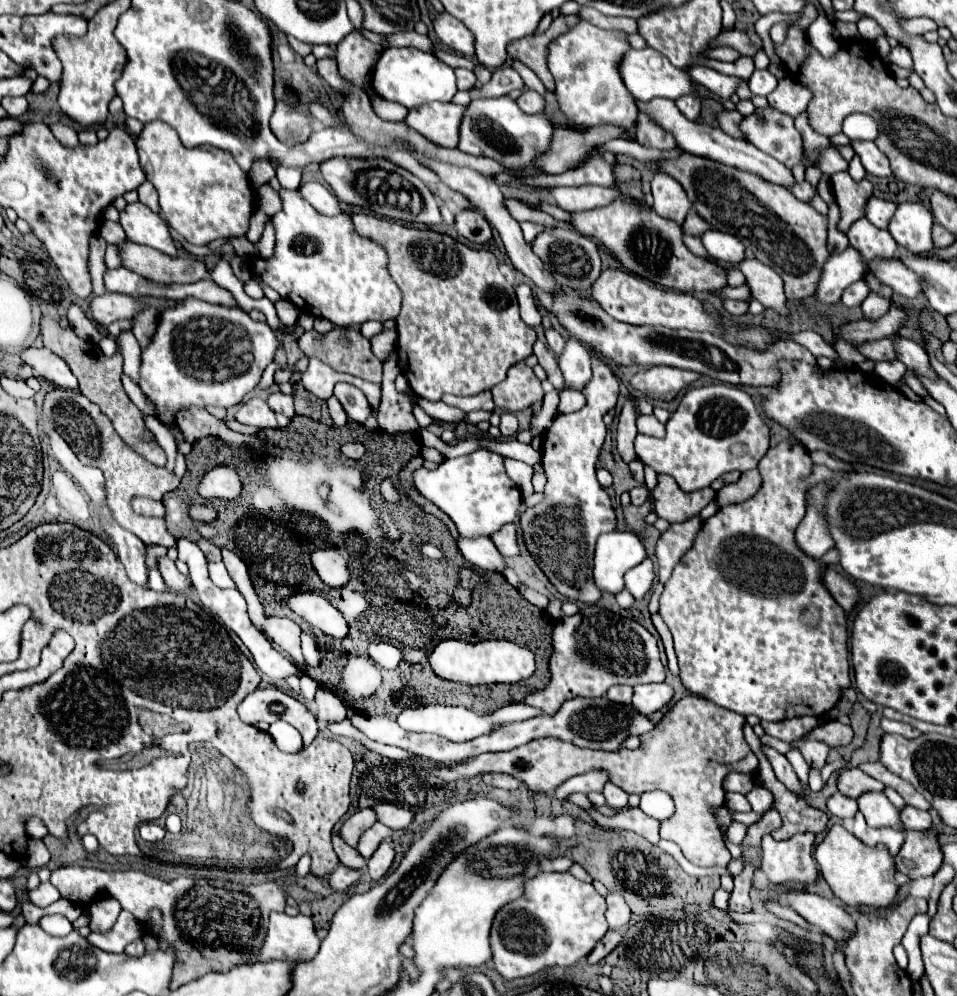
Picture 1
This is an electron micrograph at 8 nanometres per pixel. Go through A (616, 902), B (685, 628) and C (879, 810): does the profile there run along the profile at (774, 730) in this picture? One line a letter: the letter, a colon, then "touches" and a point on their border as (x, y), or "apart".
A: apart
B: touches (793, 718)
C: apart

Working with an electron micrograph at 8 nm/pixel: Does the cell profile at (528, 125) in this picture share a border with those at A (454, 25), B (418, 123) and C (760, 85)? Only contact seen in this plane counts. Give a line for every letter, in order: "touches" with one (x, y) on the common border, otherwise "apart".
A: apart
B: touches (459, 126)
C: apart

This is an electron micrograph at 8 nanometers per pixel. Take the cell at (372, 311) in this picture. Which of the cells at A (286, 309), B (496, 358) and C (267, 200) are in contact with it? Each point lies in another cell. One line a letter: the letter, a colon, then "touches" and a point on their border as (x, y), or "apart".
A: touches (293, 303)
B: touches (387, 257)
C: touches (281, 203)

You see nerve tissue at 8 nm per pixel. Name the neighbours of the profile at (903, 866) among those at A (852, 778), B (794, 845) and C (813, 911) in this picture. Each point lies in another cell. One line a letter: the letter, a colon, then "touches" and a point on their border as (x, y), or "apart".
A: apart
B: apart
C: apart

